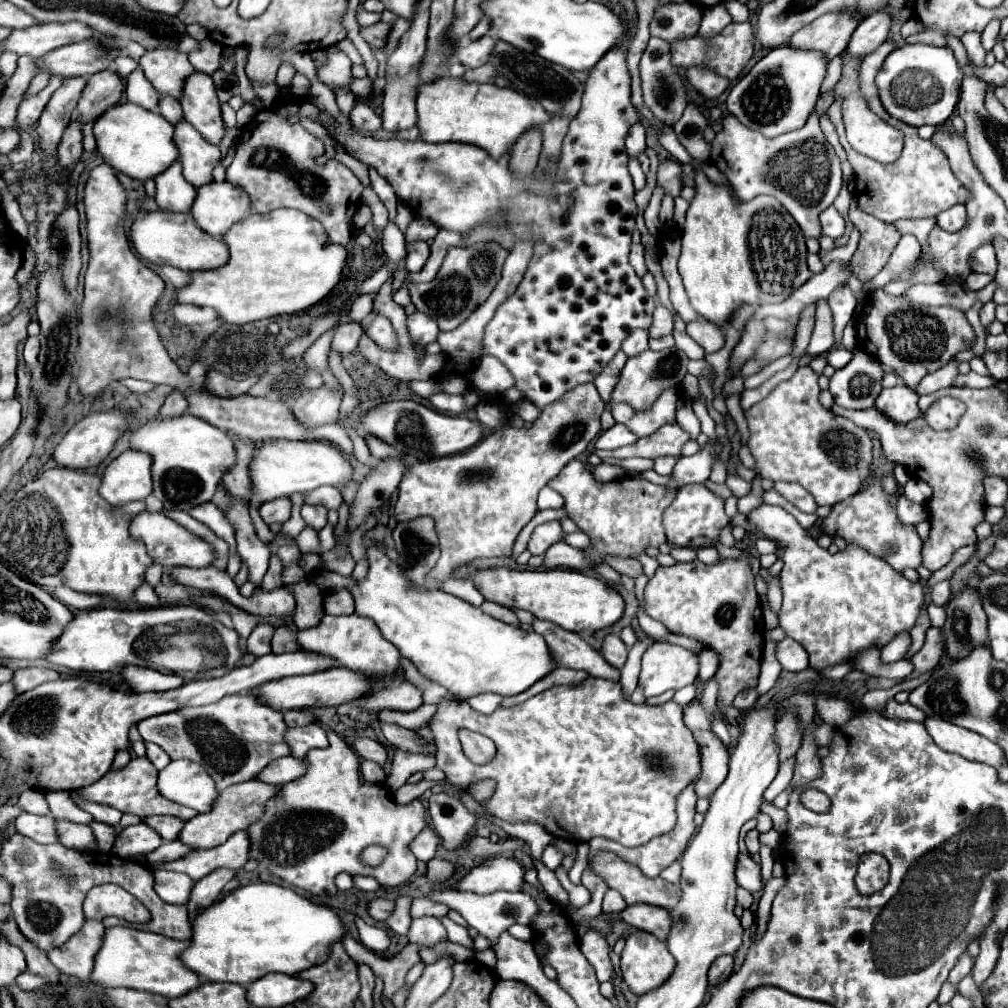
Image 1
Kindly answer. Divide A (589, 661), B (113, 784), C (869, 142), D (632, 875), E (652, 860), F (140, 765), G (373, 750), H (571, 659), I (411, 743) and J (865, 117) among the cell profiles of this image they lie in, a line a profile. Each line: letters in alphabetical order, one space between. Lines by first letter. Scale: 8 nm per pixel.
A H
B F
C J
D
E
G
I

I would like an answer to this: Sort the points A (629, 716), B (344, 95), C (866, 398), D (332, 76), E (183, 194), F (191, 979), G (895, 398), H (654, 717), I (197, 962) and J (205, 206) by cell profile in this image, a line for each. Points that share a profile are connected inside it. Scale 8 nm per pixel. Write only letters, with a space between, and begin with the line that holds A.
A H
B
C
D
E
F
G
I
J

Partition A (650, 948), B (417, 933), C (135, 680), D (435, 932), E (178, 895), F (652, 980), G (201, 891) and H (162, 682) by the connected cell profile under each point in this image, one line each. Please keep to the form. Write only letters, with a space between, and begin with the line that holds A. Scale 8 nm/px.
A F
B D
C H
E
G

